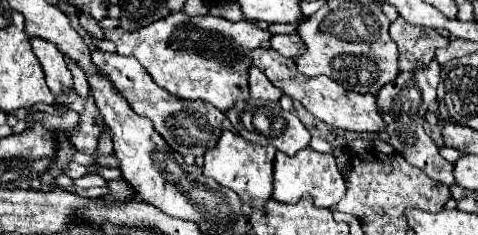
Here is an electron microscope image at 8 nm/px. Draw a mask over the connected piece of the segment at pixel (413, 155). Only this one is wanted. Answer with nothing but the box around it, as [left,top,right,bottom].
[378,60,454,186]

